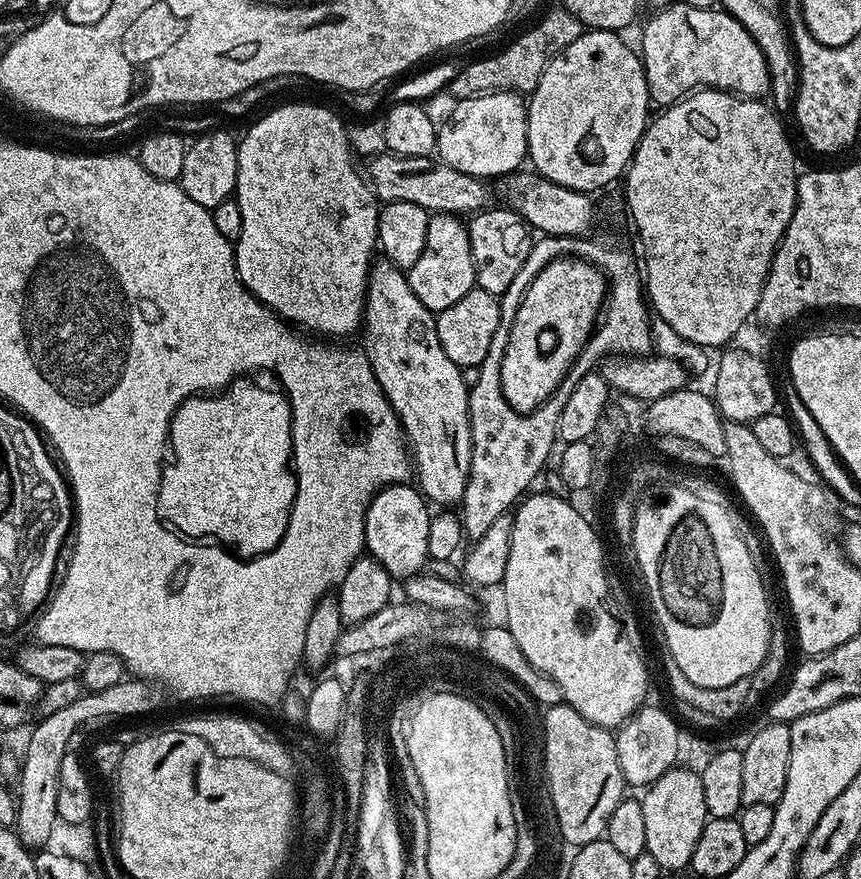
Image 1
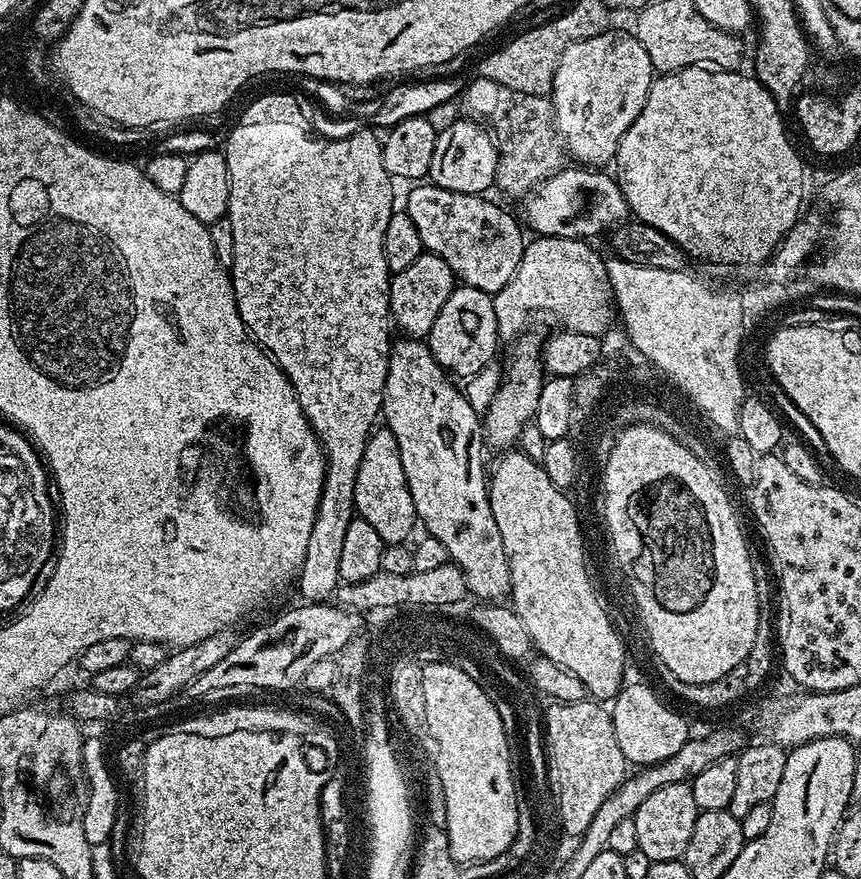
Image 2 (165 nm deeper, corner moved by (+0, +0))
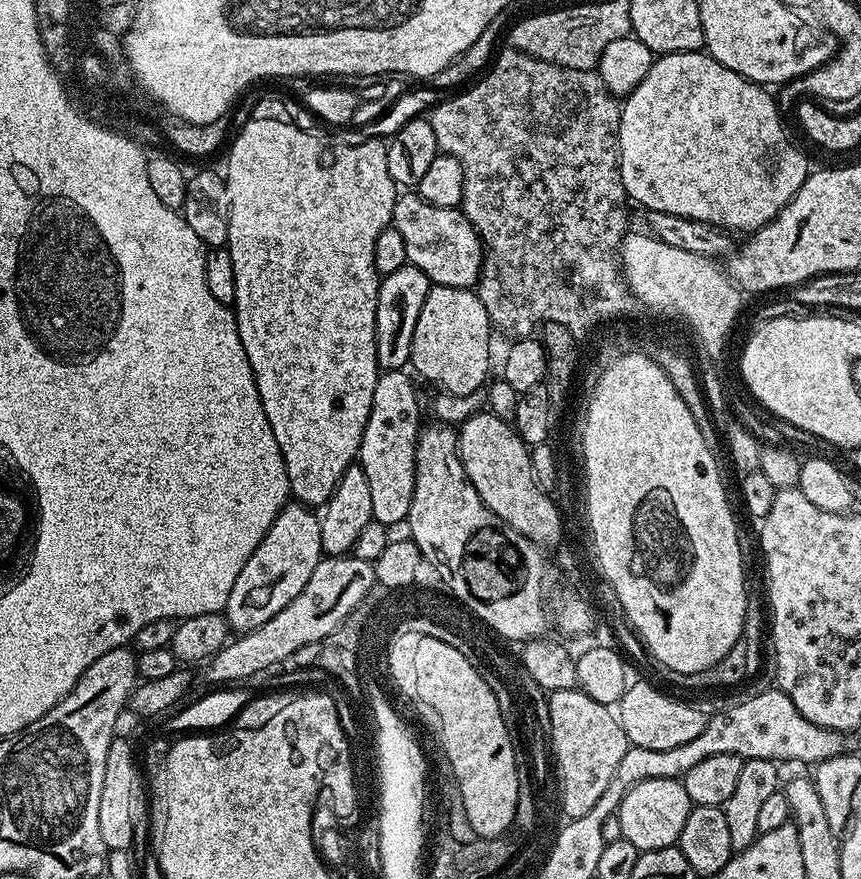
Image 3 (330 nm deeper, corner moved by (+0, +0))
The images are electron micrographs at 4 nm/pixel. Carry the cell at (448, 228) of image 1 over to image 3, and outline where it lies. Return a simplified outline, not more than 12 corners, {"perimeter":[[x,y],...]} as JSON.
{"perimeter":[[406,263],[383,277],[376,357],[384,370],[412,359],[430,282]]}

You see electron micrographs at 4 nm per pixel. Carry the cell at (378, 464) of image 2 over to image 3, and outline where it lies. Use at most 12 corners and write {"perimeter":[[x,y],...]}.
{"perimeter":[[381,371],[358,463],[372,519],[407,520],[420,400]]}

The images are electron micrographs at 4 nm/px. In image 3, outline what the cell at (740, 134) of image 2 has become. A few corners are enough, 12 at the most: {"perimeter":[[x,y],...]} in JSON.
{"perimeter":[[666,52],[620,110],[625,197],[751,234],[806,182],[773,93]]}

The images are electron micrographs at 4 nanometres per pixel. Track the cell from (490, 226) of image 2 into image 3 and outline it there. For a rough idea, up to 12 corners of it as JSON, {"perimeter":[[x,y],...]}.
{"perimeter":[[397,195],[391,227],[433,285],[472,288],[484,245],[460,208]]}

